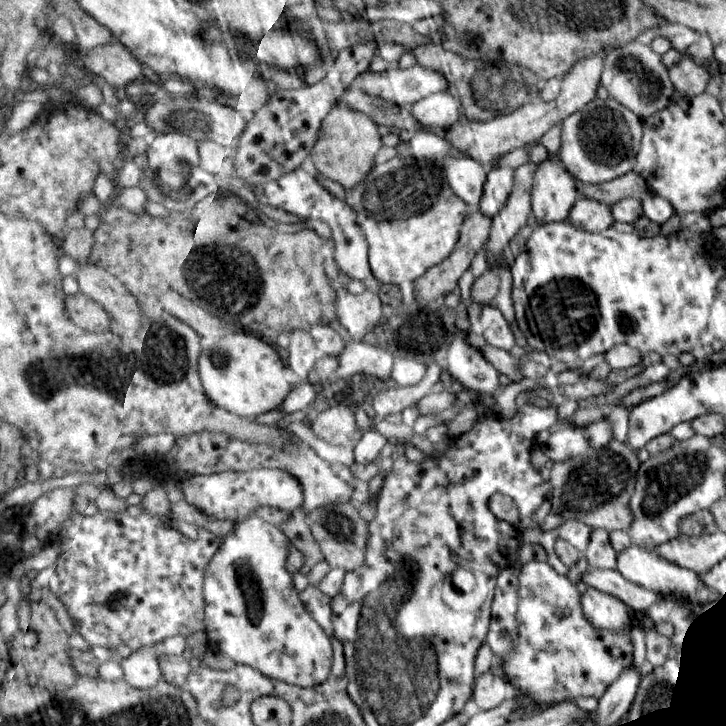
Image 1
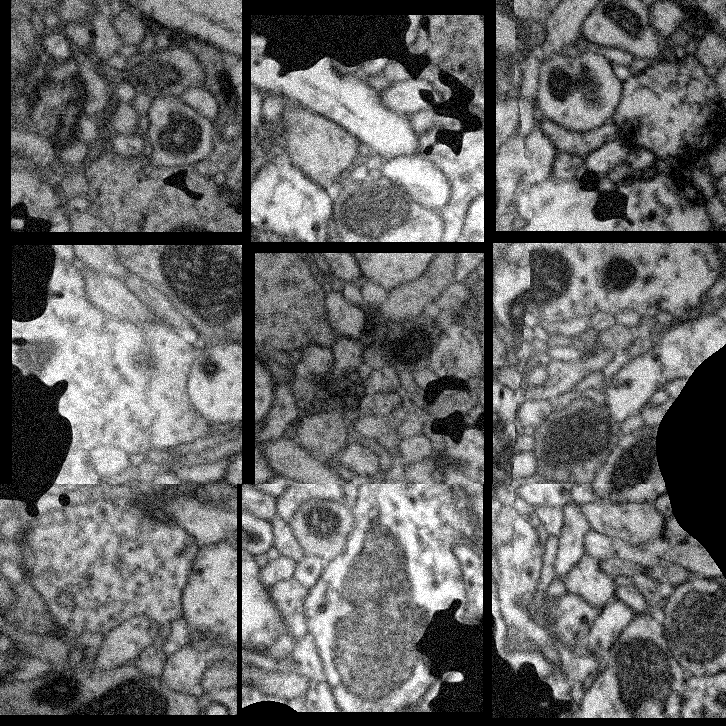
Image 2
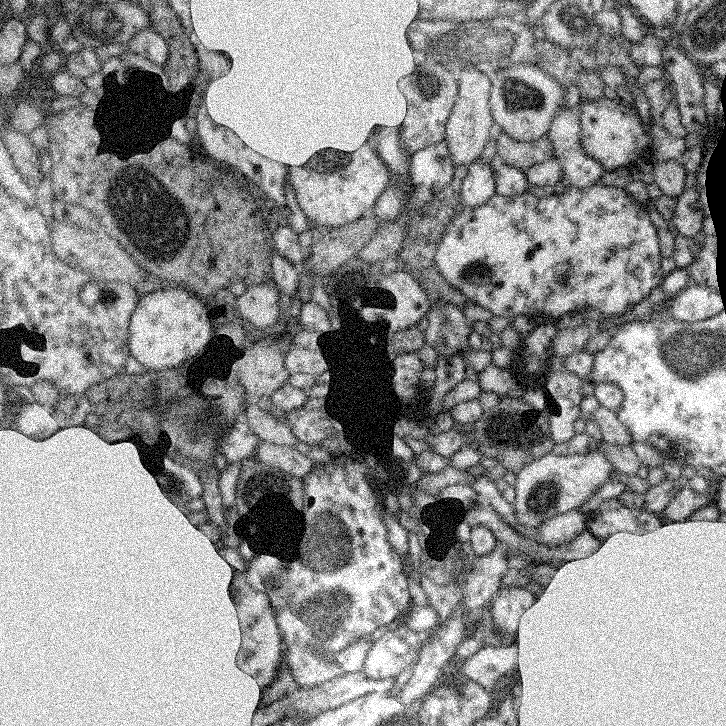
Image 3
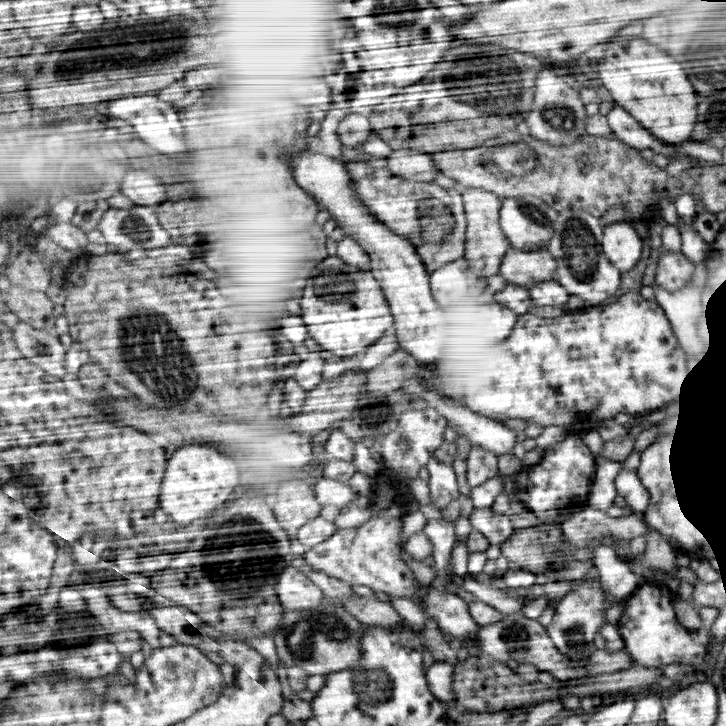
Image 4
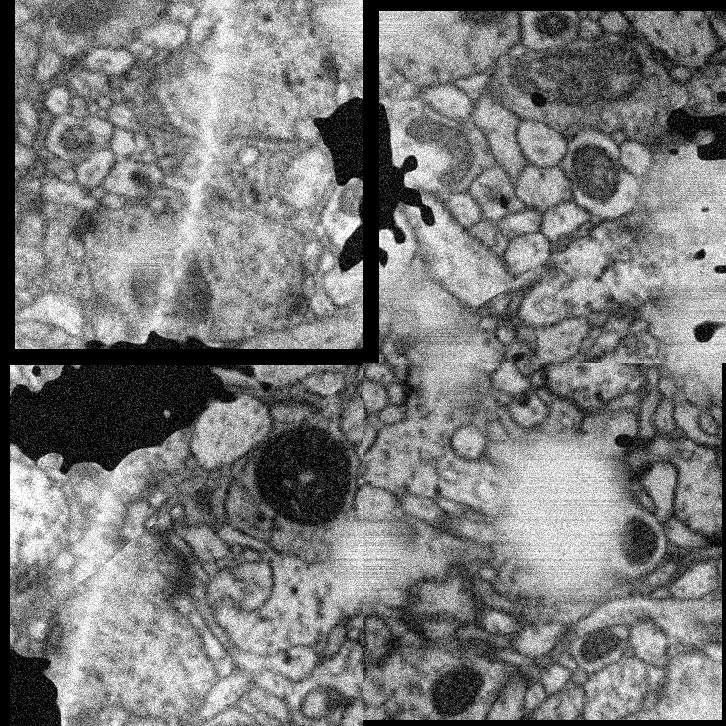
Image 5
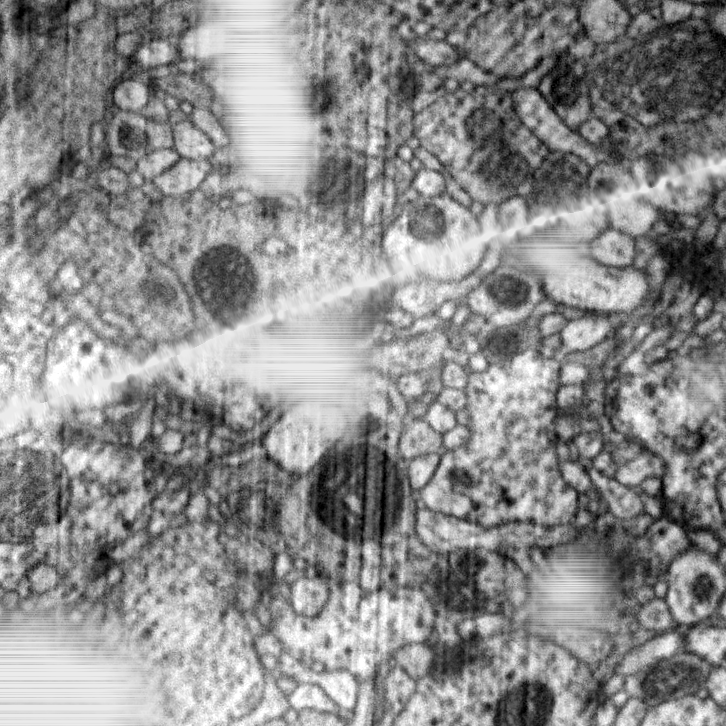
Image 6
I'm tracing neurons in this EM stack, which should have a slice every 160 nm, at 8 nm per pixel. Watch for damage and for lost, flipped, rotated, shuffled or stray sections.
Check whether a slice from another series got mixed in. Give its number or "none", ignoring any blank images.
none

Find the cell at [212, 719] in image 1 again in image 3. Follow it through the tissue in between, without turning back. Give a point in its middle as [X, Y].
[244, 650]

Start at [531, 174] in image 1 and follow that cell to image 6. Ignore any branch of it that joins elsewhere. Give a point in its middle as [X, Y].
[567, 88]

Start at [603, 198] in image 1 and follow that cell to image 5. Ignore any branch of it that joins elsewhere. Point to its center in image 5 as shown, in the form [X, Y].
[543, 188]

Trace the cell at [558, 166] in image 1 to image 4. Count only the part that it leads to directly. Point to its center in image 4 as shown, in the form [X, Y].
[495, 322]

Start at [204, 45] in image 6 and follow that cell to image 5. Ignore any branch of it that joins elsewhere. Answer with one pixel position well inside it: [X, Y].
[163, 36]

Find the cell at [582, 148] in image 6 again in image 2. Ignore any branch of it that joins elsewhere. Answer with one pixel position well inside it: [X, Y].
[408, 98]

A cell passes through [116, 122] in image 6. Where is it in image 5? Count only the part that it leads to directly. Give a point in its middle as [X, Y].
[72, 139]

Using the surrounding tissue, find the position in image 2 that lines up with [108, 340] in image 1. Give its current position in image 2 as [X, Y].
[114, 310]

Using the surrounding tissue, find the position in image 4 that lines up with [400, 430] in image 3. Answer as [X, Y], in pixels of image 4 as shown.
[443, 557]

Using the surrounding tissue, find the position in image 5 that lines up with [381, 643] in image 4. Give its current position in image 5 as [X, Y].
[448, 542]

